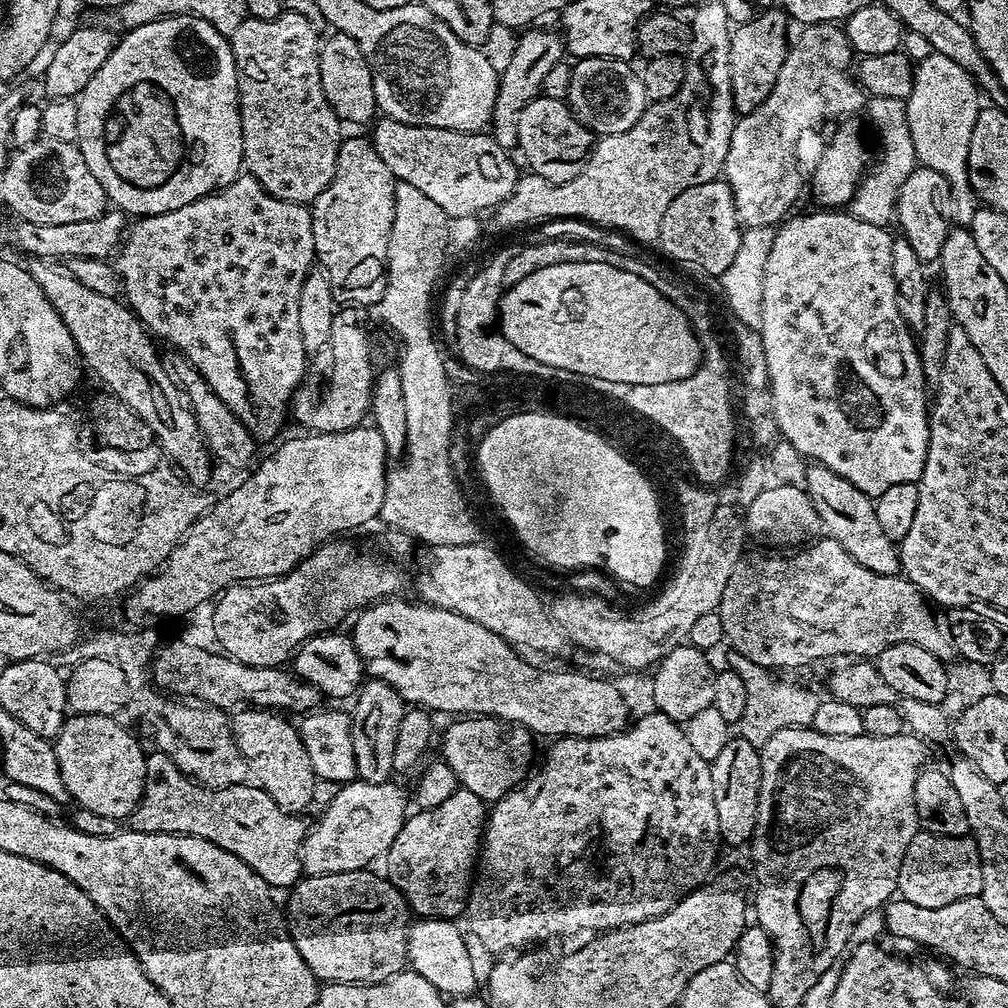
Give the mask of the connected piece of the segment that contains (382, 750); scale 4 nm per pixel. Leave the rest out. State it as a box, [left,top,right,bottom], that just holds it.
[352,678,406,784]

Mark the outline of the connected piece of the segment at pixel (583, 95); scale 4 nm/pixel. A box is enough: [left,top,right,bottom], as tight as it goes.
[566,62,646,137]

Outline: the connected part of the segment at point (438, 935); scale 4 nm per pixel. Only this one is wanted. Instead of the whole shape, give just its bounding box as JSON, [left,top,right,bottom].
[405,917,476,996]

